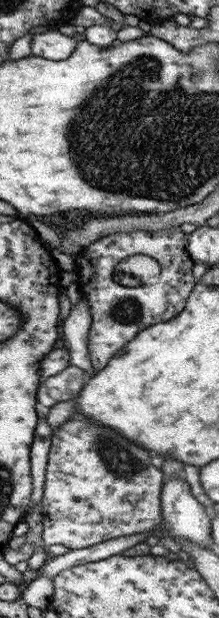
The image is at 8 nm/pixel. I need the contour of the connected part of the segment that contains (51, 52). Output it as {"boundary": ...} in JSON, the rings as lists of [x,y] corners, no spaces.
{"boundary":[[[59,28],[34,35],[31,43],[33,56],[49,58],[51,61],[65,60],[78,48],[70,31]]]}

